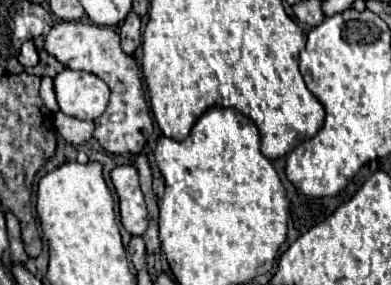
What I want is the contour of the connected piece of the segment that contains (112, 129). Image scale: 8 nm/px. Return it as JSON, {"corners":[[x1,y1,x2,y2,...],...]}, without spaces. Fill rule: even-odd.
{"corners":[[61,21,53,25,49,35,45,37,43,47,57,61,65,63,65,67,89,71,111,87,111,101,107,105,107,111,95,119,93,137,99,141,99,145,113,155,139,153,147,139,153,135,153,119,143,97,140,67,131,55,121,49,119,33,111,27,87,25,81,21]]}

